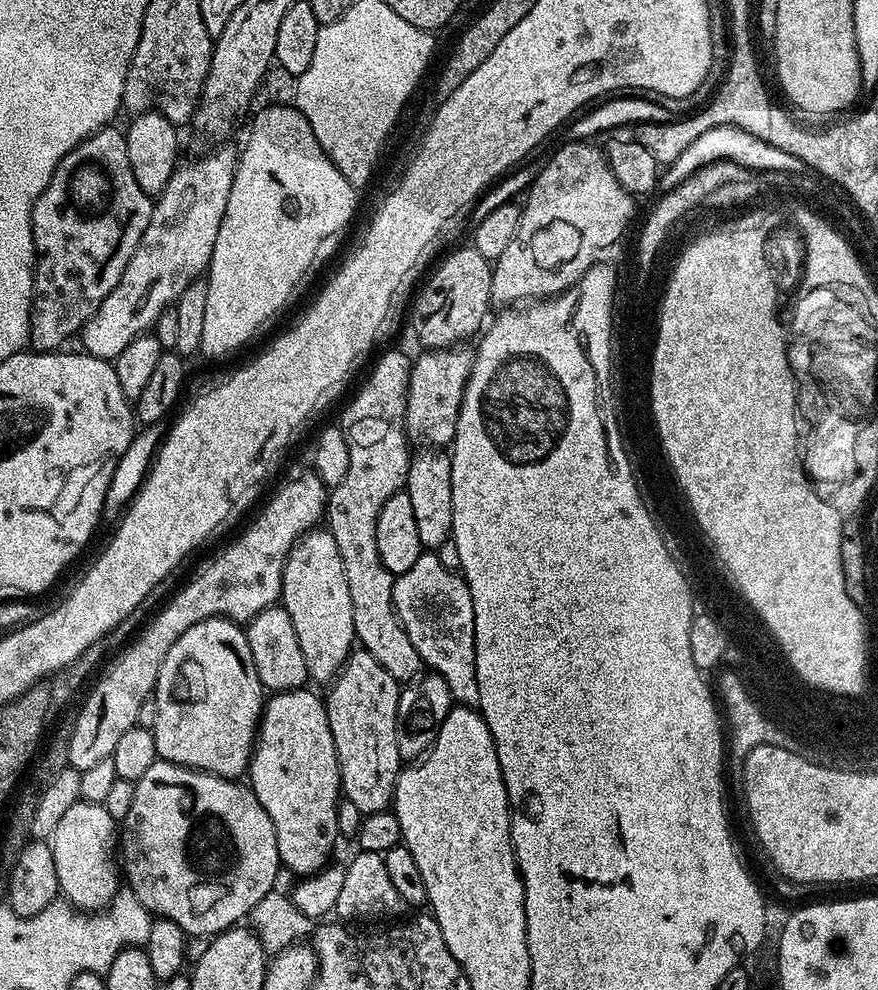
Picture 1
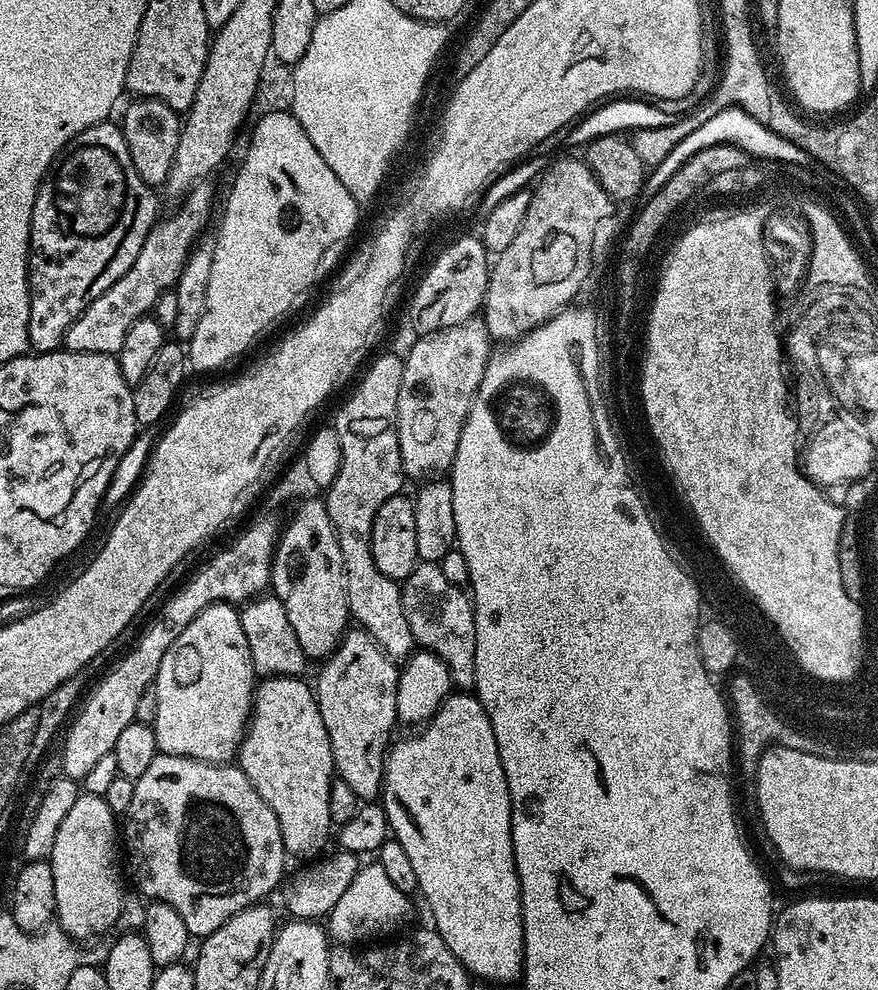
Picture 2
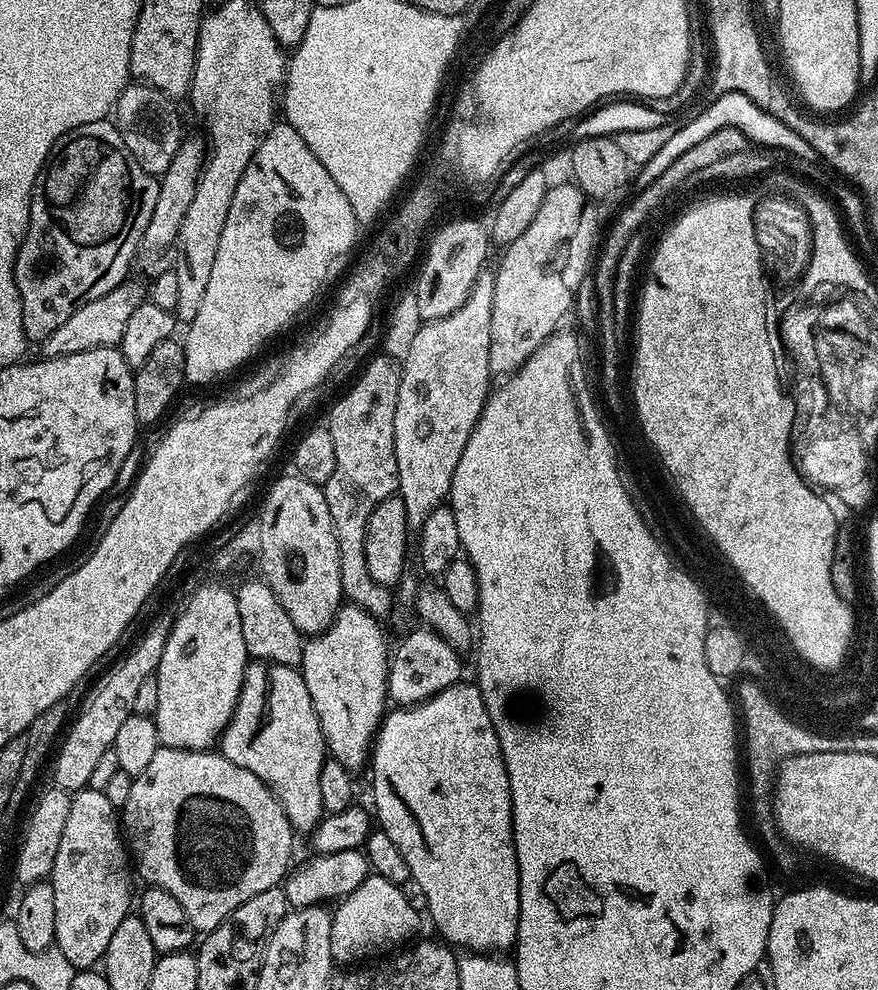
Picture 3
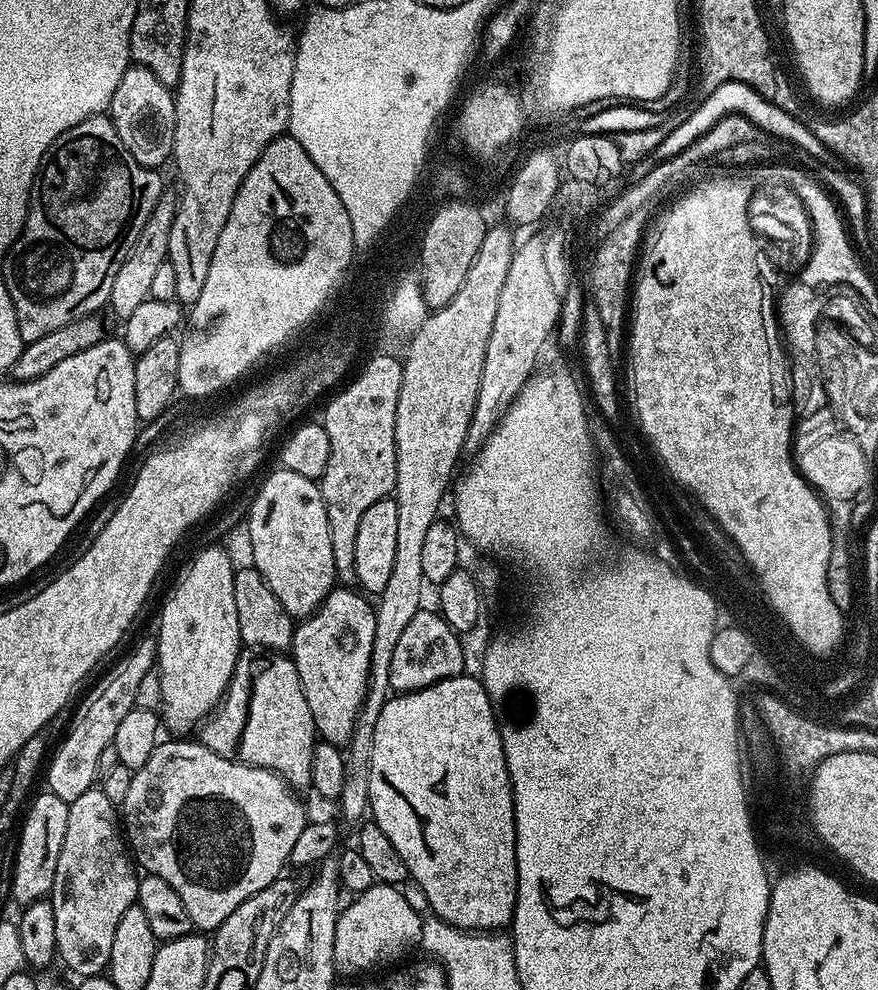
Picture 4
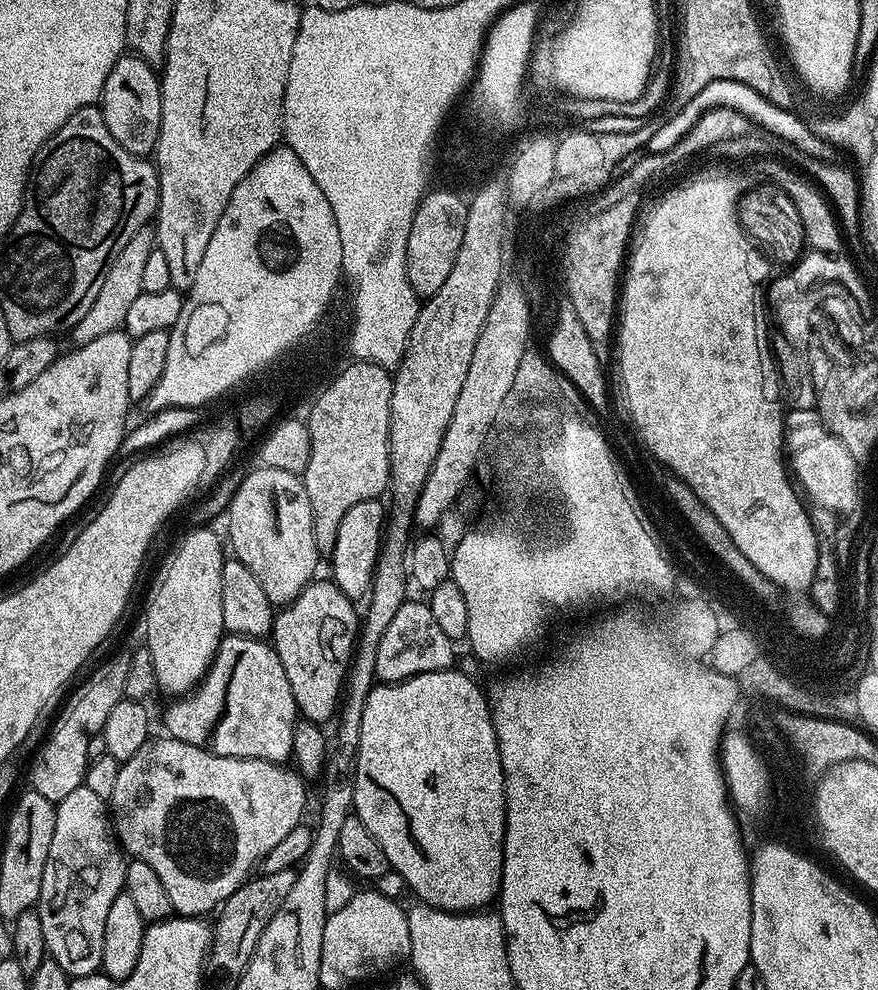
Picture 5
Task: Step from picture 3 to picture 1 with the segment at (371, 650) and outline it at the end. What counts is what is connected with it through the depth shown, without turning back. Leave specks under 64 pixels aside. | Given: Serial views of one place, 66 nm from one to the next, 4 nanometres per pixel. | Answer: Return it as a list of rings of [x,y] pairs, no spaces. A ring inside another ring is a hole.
[[[363,650],[353,651],[327,689],[330,734],[334,734],[334,750],[338,754],[342,796],[354,802],[364,816],[386,812],[392,807],[392,795],[402,767],[396,737],[400,689],[398,681],[378,666],[378,658]]]

